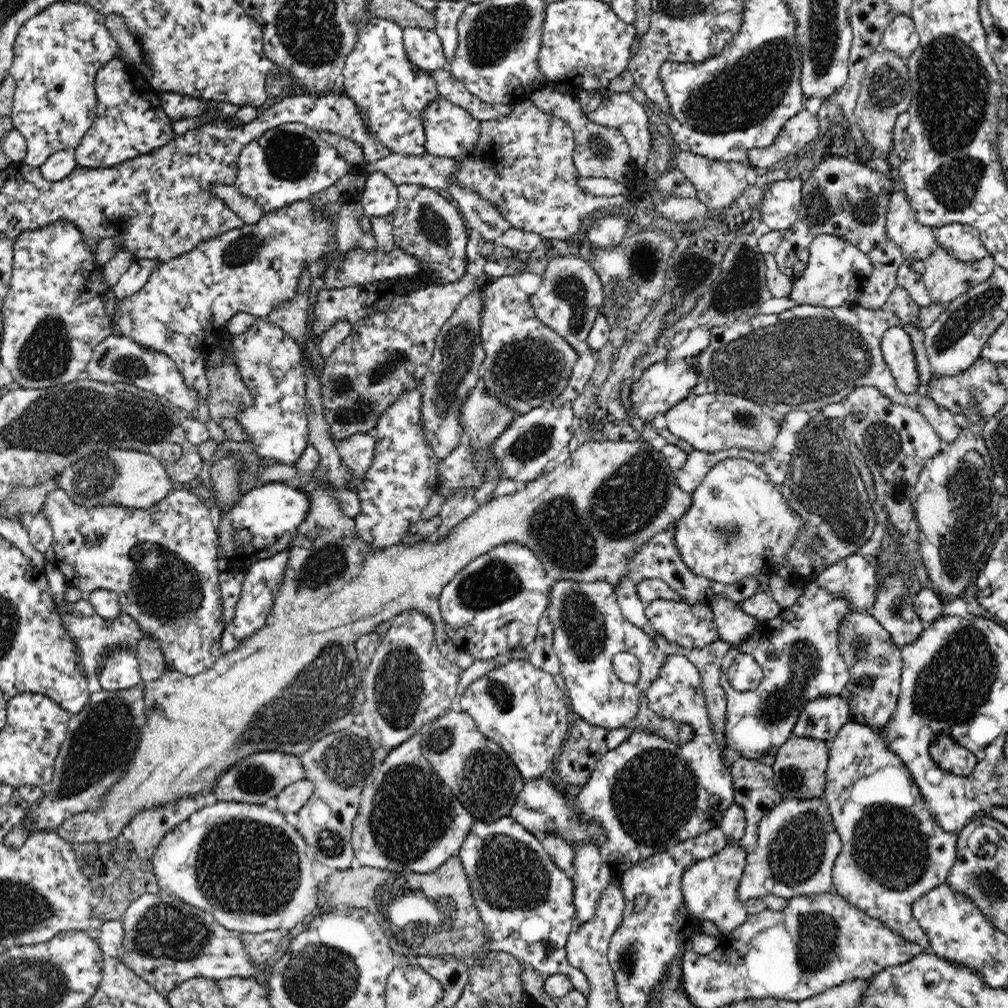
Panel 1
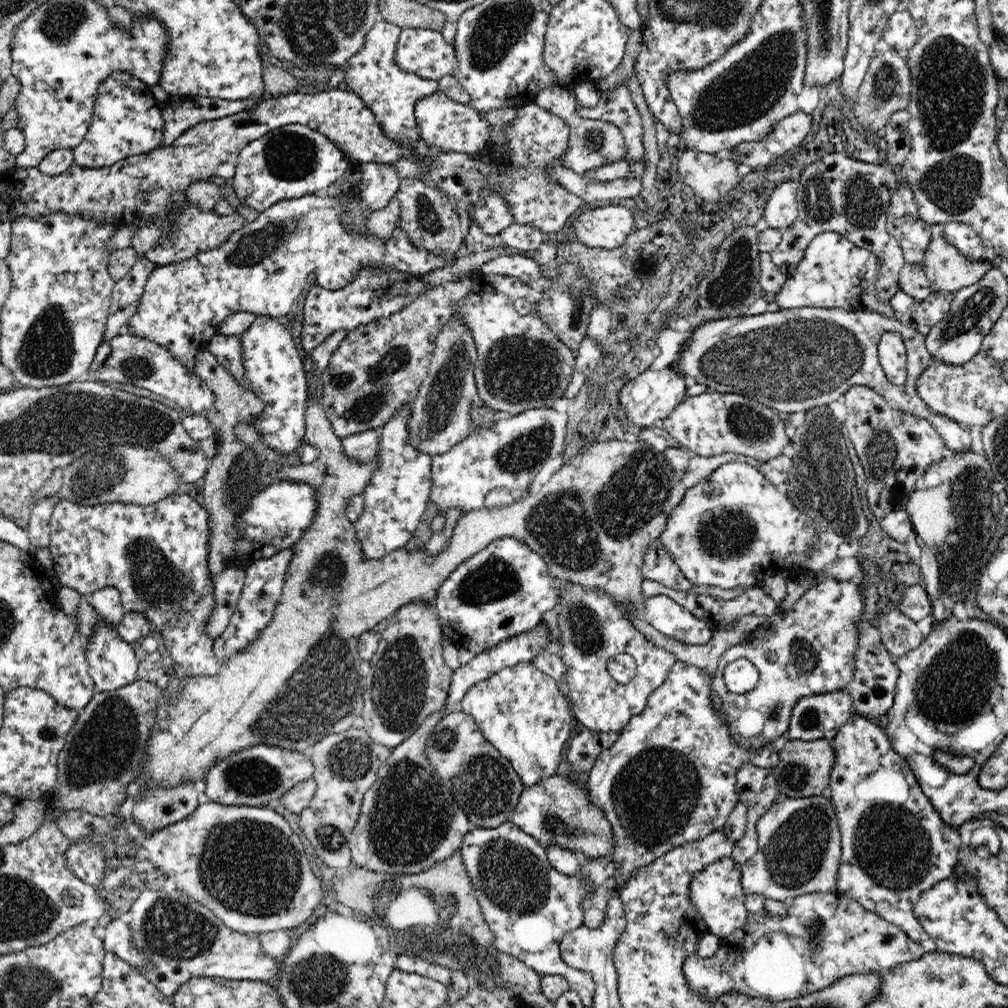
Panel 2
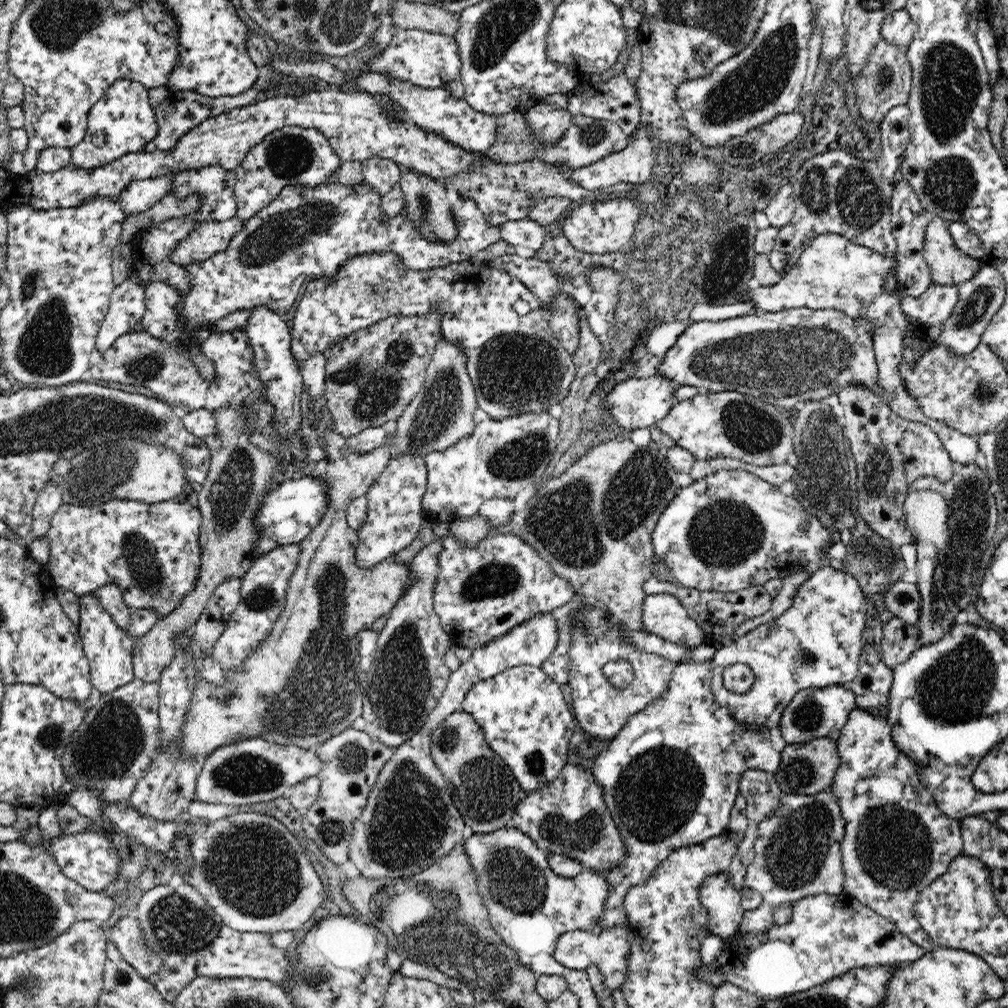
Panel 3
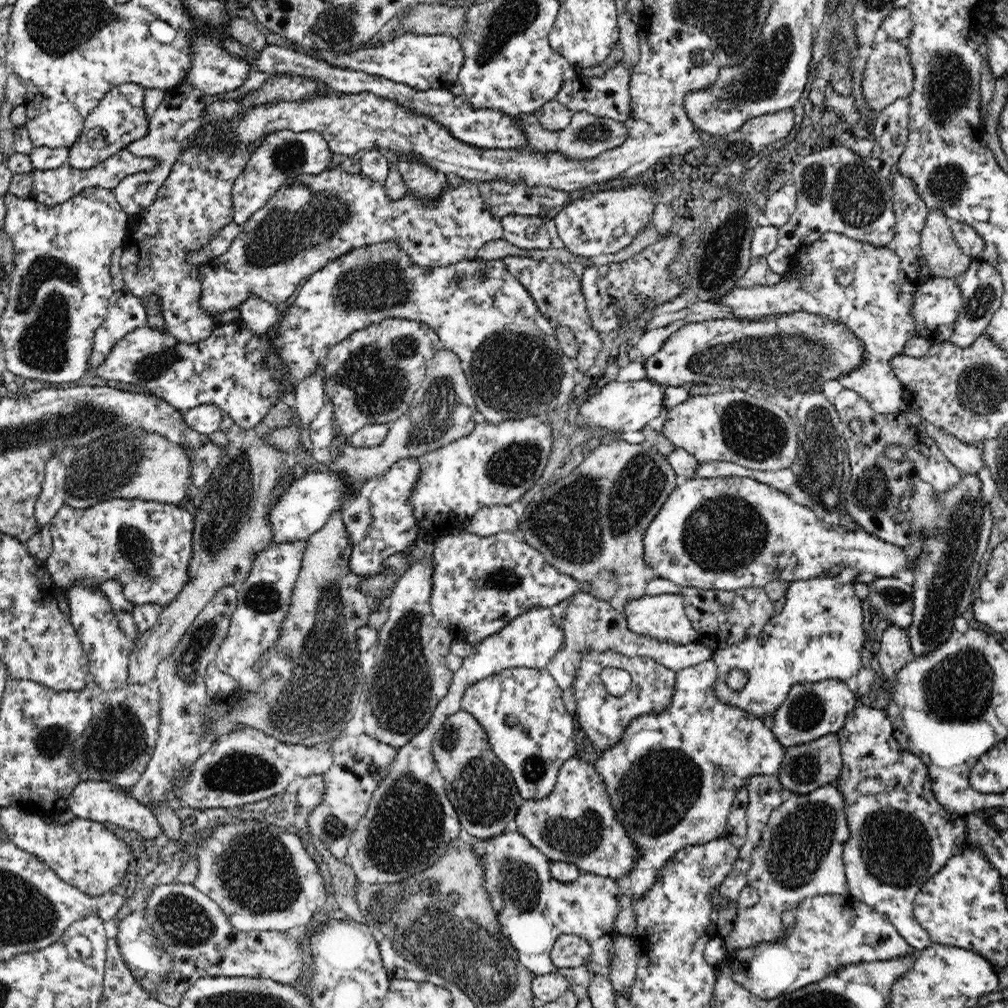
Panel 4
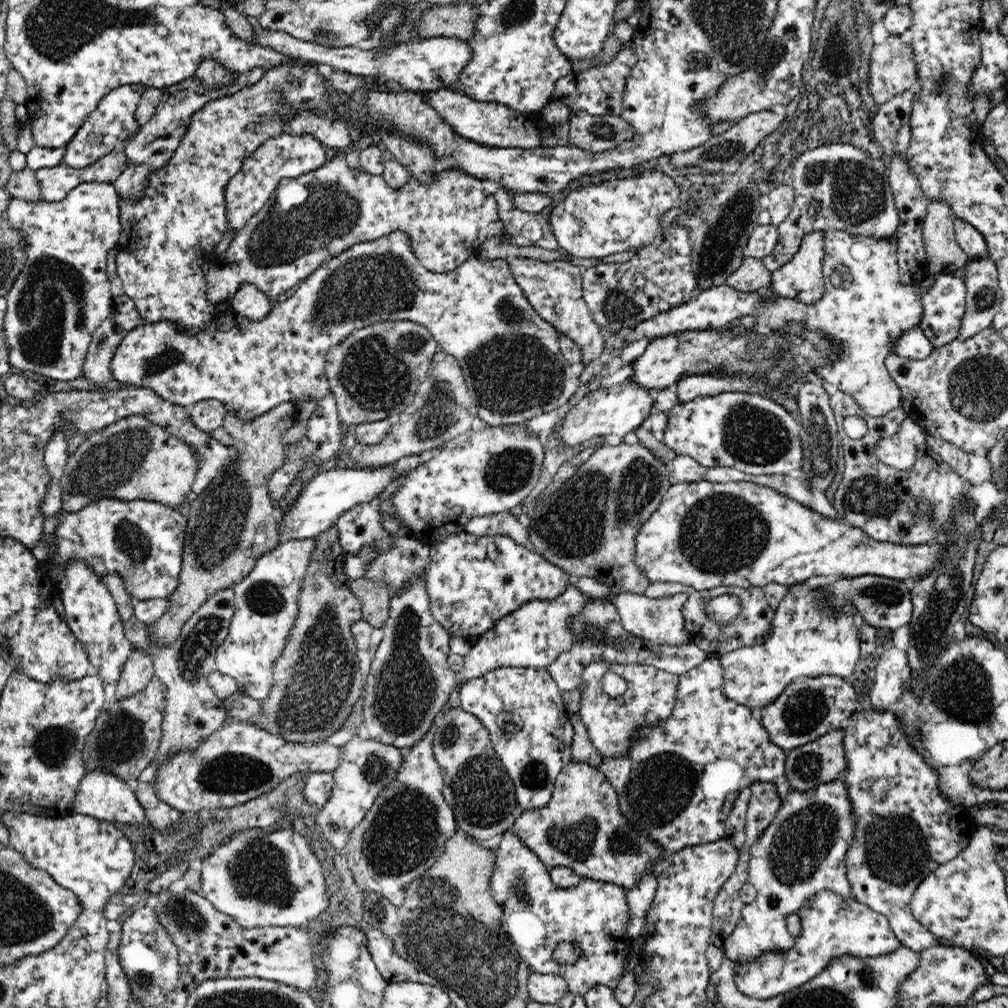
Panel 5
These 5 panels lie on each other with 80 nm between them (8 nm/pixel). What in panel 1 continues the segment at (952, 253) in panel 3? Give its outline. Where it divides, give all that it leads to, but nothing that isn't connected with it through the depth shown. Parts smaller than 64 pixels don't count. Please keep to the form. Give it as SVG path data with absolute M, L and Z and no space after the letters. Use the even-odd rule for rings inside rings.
M939 243L922 262L924 271L921 274L931 300L946 303L988 280L995 267L994 257L990 254L977 261L964 262Z

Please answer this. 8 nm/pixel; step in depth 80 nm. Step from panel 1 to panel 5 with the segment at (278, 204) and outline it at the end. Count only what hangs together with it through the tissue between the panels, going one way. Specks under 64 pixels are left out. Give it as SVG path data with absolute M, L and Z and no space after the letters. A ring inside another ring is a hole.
M282 133L276 138L269 138L263 142L242 164L241 170L232 176L224 186L224 205L226 205L226 219L229 229L242 230L247 222L273 197L284 178L296 178L302 174L322 166L326 162L326 146L318 141L314 135L298 136Z

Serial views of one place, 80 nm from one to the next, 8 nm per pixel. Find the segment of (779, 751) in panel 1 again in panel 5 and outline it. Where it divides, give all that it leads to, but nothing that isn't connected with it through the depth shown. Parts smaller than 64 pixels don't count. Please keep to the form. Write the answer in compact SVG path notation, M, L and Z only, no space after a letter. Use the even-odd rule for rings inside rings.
M834 728L829 733L824 734L816 741L808 742L805 745L787 752L785 762L785 773L791 788L796 791L806 791L824 784L832 782L836 778L842 777L847 770L847 758L843 750L844 728Z

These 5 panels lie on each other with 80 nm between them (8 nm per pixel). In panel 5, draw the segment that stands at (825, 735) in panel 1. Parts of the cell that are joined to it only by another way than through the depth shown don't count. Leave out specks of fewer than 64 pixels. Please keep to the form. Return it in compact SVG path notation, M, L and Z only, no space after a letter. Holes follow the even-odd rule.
M832 674L816 678L800 678L789 682L788 686L766 706L758 706L759 717L768 733L768 741L785 752L816 741L834 728L841 728L842 722L858 710L857 693L847 679Z

